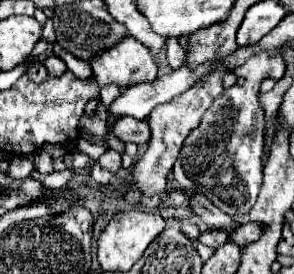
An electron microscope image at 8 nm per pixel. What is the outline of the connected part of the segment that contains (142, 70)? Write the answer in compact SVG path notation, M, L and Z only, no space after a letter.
M125 36L117 46L111 46L105 54L93 58L89 66L101 86L133 86L157 78L157 64L151 52L141 42L133 40L133 36Z

